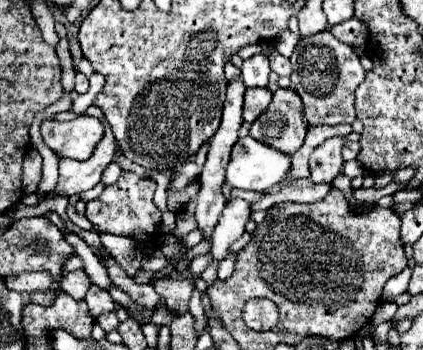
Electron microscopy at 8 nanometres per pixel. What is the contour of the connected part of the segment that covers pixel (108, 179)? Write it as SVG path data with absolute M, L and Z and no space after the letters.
M111 161L111 163L107 165L107 169L105 169L101 181L103 181L105 185L111 185L111 183L115 183L115 181L119 179L119 175L121 175L121 167L119 167L115 161Z

